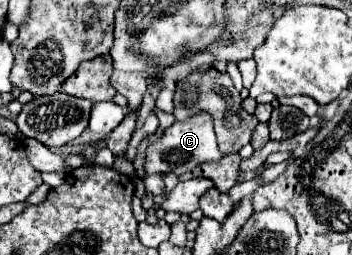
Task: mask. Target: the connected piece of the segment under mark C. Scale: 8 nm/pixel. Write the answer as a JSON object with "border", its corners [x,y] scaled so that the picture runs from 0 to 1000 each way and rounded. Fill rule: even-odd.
{"border":[[[557,443],[545,467],[528,475],[494,475],[494,490],[483,490],[477,506],[466,506],[466,522],[455,537],[443,537],[420,576],[415,576],[415,631],[409,631],[409,741],[415,757],[432,765],[455,765],[455,686],[472,671],[494,671],[506,686],[545,671],[563,639],[574,631],[619,631],[631,624],[631,600],[619,592],[619,561],[614,561],[614,529],[608,529],[608,498],[602,498],[602,467],[591,467],[591,451],[580,443]]]}

